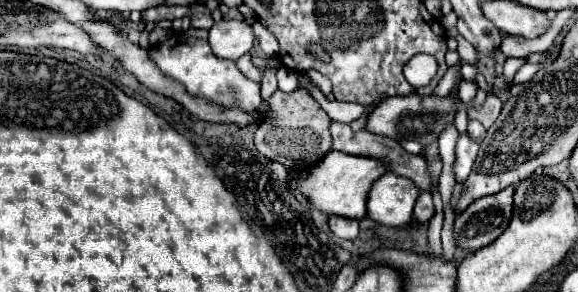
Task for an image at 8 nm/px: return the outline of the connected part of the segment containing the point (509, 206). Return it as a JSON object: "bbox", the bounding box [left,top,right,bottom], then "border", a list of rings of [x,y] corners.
{"bbox":[455,187,515,251],"border":[[[515,187],[473,201],[455,219],[455,233],[461,233],[461,247],[477,251],[495,241],[507,229],[513,213]]]}

